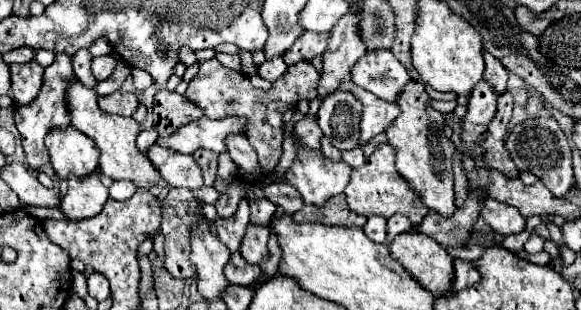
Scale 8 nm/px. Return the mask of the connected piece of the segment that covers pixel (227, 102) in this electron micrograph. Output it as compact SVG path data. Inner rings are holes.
M217 59L199 61L197 75L189 81L187 87L187 99L193 101L197 107L203 109L209 119L220 120L225 117L243 117L245 119L245 137L251 143L251 147L257 153L259 167L261 169L273 169L281 159L281 143L283 143L283 113L289 109L295 109L299 101L317 97L317 85L319 85L319 71L309 63L301 61L287 69L281 79L273 83L269 91L255 89L249 83L249 77L241 71L227 69Z

